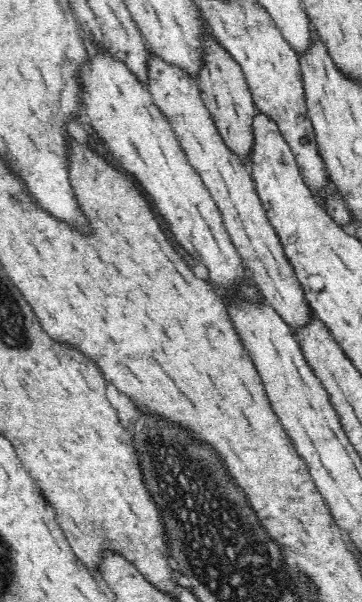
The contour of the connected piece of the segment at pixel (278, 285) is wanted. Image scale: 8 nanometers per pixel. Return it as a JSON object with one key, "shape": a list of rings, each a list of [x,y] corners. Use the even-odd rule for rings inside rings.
{"shape":[[[149,52],[148,90],[153,101],[169,120],[181,149],[185,152],[189,163],[197,170],[209,193],[213,196],[218,210],[221,212],[225,229],[233,245],[241,256],[241,262],[250,273],[259,293],[269,306],[281,316],[281,319],[297,333],[305,327],[312,317],[310,306],[304,299],[301,283],[298,282],[295,270],[285,255],[285,250],[279,242],[277,232],[271,226],[265,208],[257,195],[253,178],[247,172],[241,159],[232,153],[224,144],[221,134],[205,102],[201,99],[197,81],[190,77],[184,69],[167,63],[158,55]]]}

